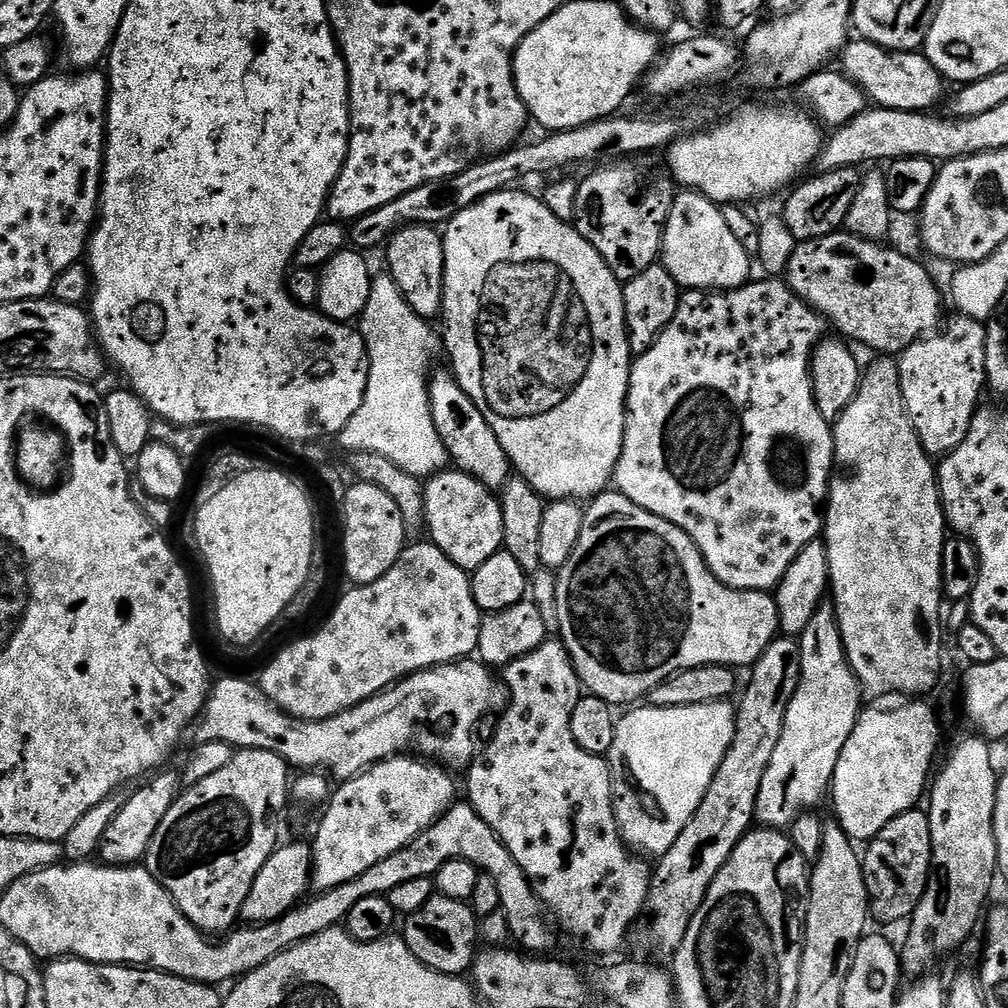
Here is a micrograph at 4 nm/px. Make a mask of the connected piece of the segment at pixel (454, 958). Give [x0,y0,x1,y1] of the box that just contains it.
[404,894,478,976]

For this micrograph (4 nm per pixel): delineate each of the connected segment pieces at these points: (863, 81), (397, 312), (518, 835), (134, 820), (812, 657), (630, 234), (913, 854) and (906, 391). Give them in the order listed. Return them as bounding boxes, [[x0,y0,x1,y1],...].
[[839,38,944,112],[358,274,450,478],[467,638,650,952],[98,770,182,866],[755,606,862,830],[574,154,678,282],[862,810,932,924],[898,316,986,458]]

